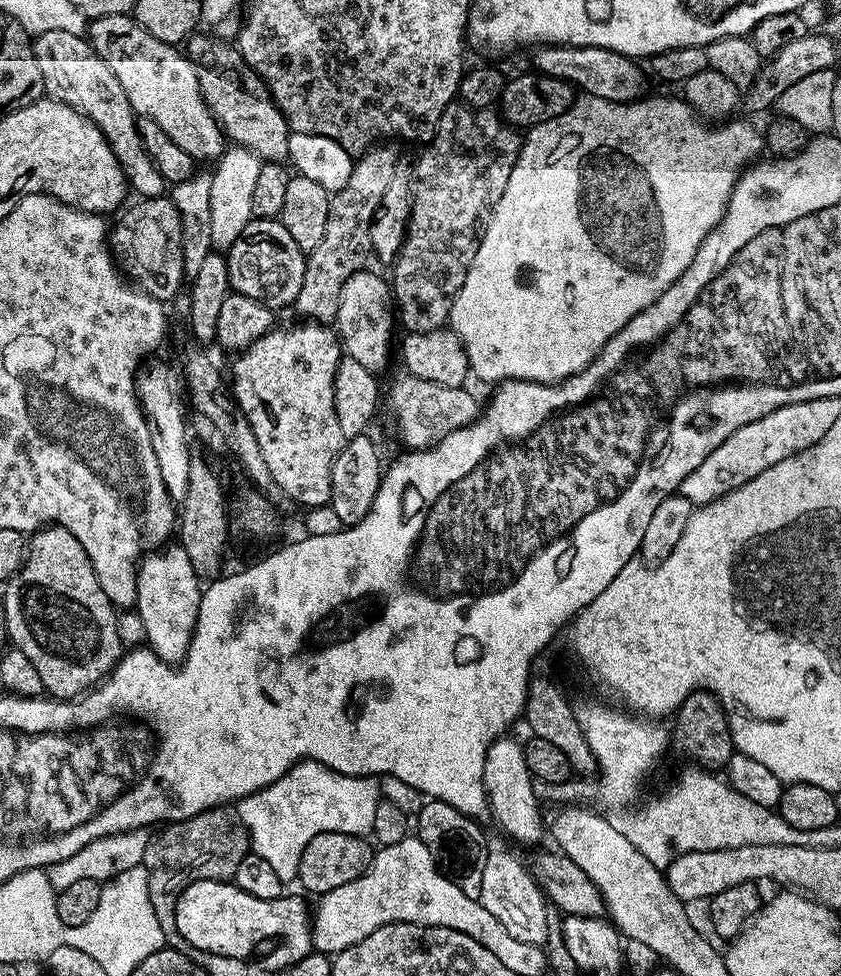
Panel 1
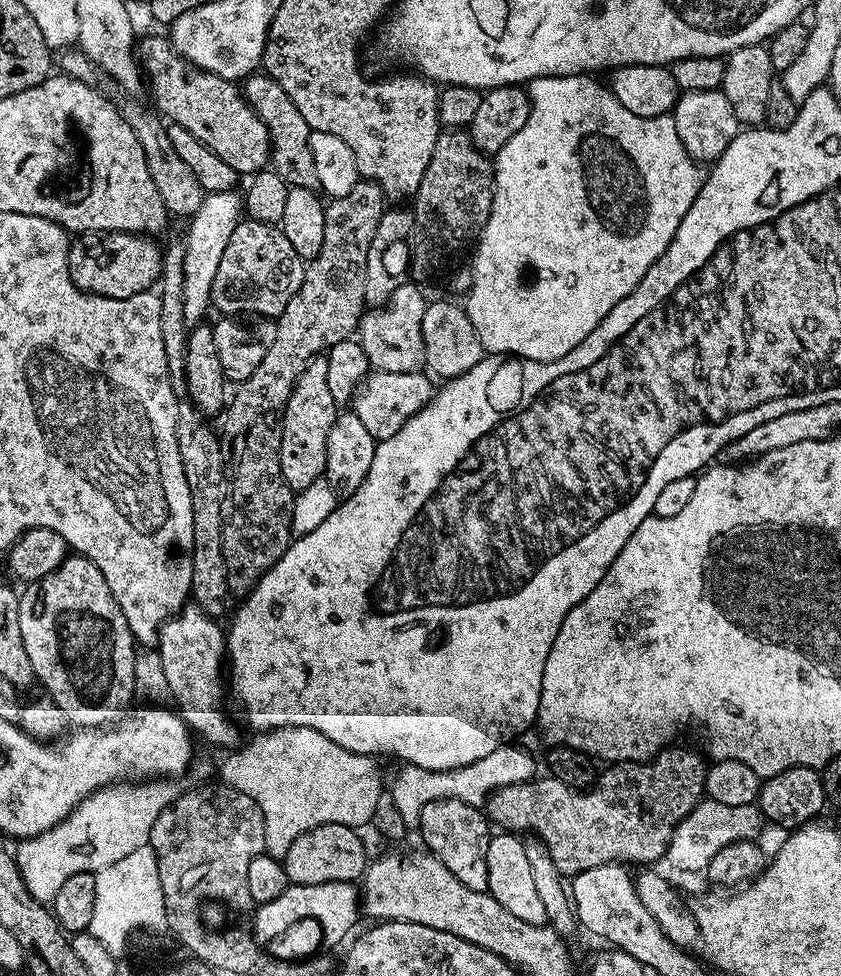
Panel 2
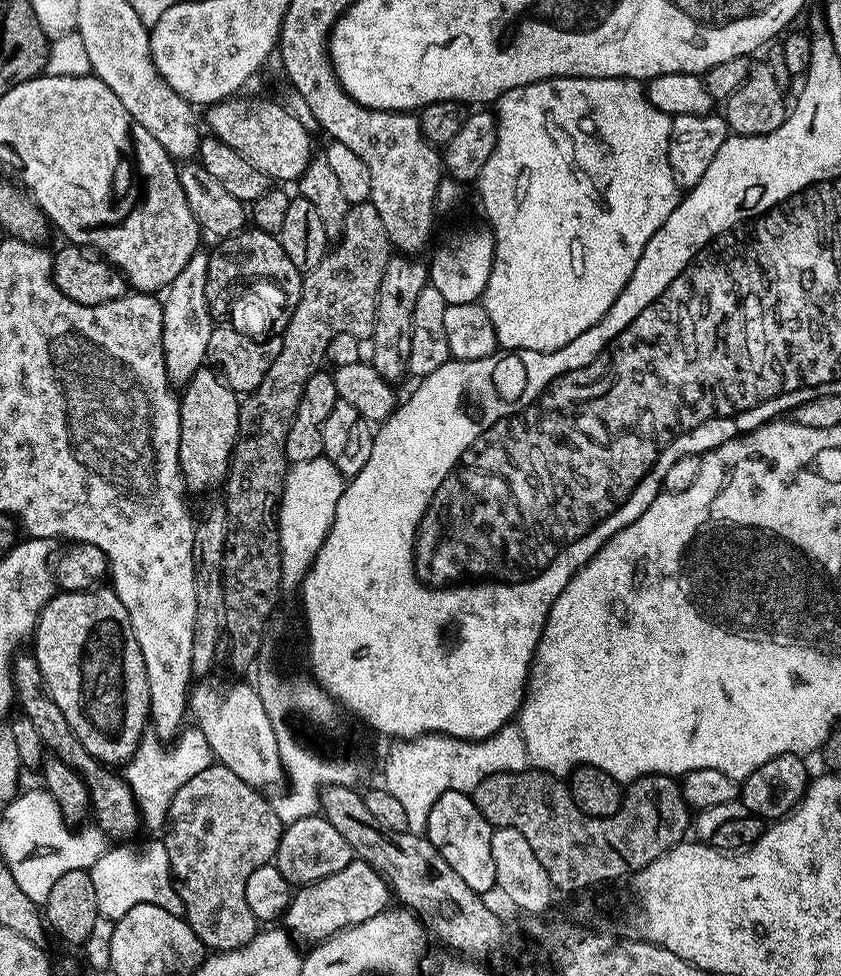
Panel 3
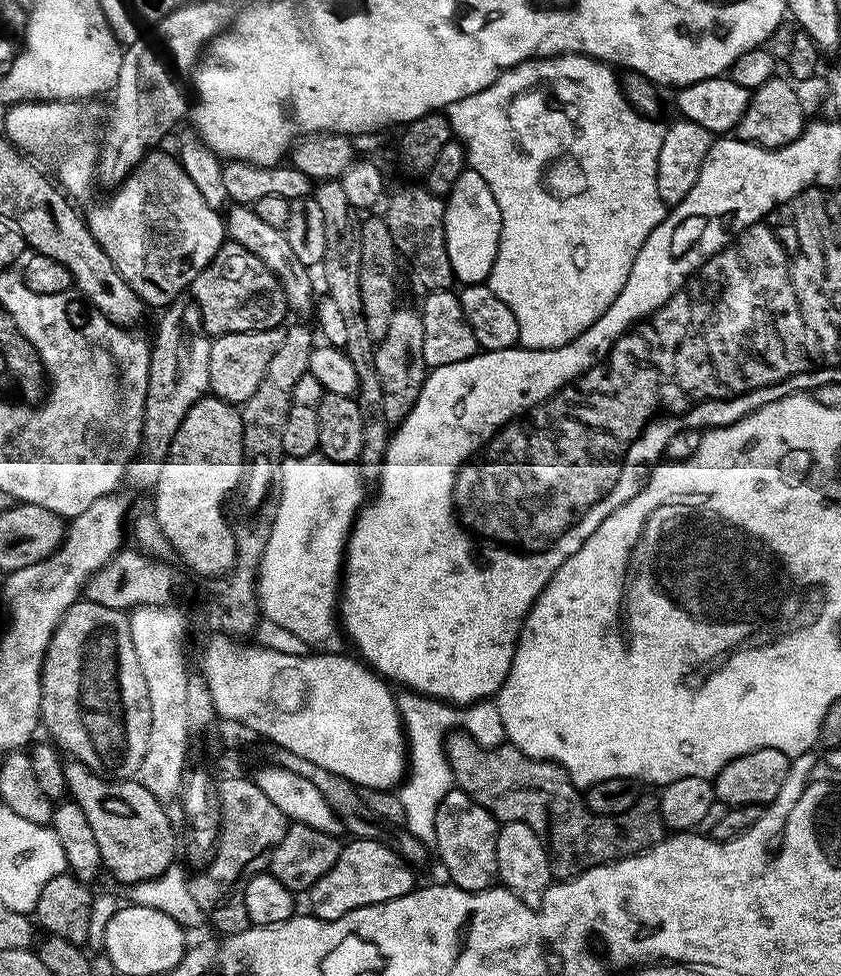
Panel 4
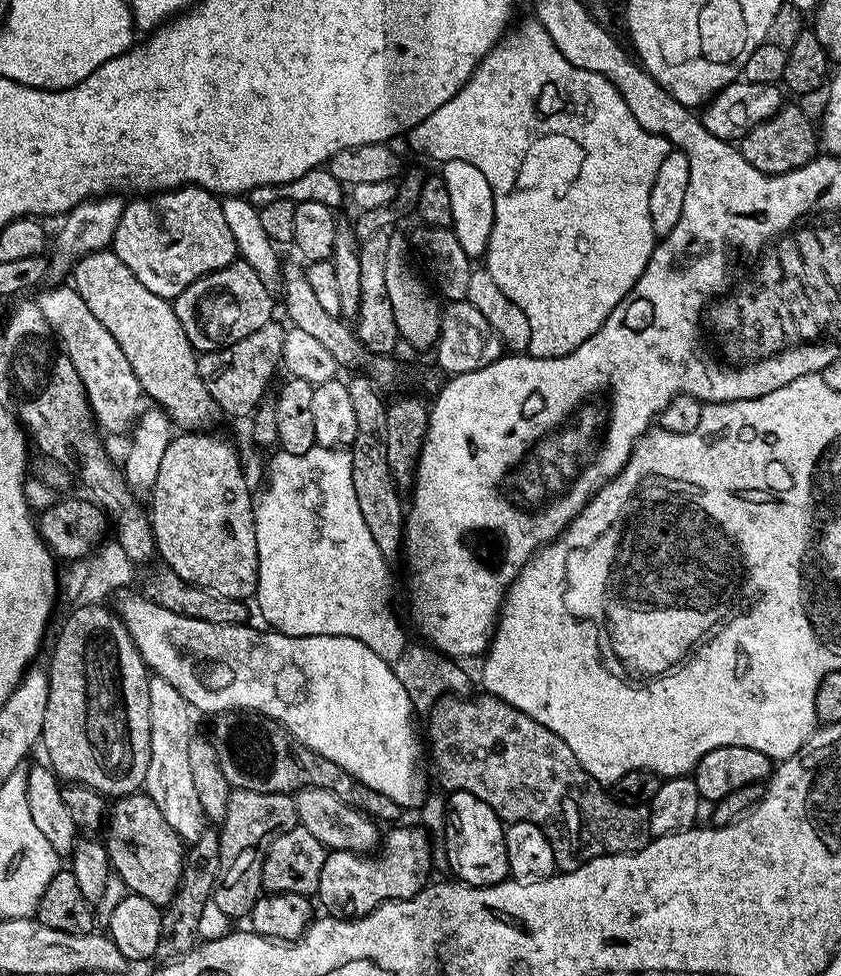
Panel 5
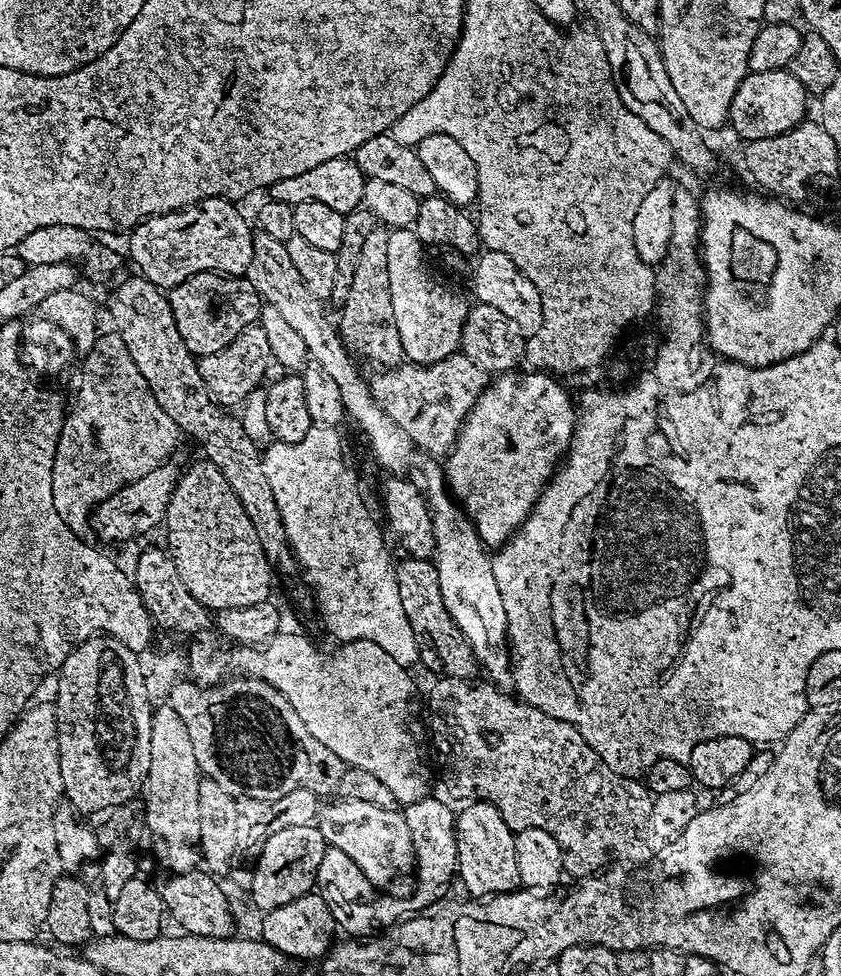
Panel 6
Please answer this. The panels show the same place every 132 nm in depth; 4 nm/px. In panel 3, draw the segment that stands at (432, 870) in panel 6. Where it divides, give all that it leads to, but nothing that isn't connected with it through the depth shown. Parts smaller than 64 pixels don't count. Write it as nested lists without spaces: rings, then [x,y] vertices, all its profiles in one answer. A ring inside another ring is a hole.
[[[354,858],[350,862],[350,866],[338,870],[338,874],[330,874],[330,878],[322,878],[313,884],[297,887],[292,900],[288,903],[288,908],[284,912],[282,924],[297,941],[319,942],[328,940],[334,934],[341,932],[342,929],[366,922],[378,913],[385,911],[389,907],[388,900],[390,901],[390,889],[382,878],[382,874],[378,874],[378,870],[374,870],[374,866]]]

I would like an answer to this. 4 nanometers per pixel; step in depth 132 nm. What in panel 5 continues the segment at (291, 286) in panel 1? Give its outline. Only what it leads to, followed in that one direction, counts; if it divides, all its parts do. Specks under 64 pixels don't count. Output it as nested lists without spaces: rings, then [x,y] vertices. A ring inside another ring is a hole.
[[[237,258],[225,268],[214,270],[186,286],[186,290],[176,296],[174,307],[178,322],[182,322],[182,330],[186,330],[186,338],[190,338],[197,353],[216,352],[270,323],[272,296],[254,266]]]

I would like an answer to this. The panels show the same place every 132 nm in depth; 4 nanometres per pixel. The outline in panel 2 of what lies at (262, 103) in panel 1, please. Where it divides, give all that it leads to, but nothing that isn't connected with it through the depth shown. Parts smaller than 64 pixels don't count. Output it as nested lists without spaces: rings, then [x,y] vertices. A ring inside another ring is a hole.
[[[253,74],[243,81],[242,91],[244,99],[255,110],[262,122],[266,122],[266,130],[270,134],[272,155],[270,157],[271,171],[287,182],[289,188],[319,189],[318,174],[314,167],[314,154],[310,152],[310,138],[312,127],[302,118],[298,106],[290,102],[290,94],[274,82],[274,78],[267,74]]]

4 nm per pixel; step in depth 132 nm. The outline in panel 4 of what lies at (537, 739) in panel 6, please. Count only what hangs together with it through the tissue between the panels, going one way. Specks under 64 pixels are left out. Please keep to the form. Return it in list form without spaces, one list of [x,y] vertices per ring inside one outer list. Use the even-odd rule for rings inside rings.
[[[459,730],[453,731],[444,741],[444,751],[447,752],[454,784],[459,791],[465,792],[470,799],[478,802],[478,806],[486,809],[497,822],[526,822],[526,826],[530,826],[530,830],[538,834],[548,855],[552,875],[557,881],[571,880],[580,872],[599,864],[611,864],[628,856],[636,856],[647,848],[652,848],[666,835],[660,802],[655,795],[641,795],[640,800],[630,806],[630,810],[617,816],[599,816],[584,805],[581,789],[574,783],[573,777],[559,764],[553,764],[550,760],[535,760],[522,754],[522,750],[511,746],[484,748]]]

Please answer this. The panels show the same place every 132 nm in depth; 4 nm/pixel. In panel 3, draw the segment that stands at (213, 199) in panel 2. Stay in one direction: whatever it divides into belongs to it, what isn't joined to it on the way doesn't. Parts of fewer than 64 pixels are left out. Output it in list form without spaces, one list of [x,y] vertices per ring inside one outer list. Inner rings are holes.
[[[201,250],[196,252],[190,262],[186,262],[186,267],[182,269],[182,274],[174,278],[174,282],[169,284],[163,293],[164,308],[159,309],[162,318],[162,354],[166,362],[169,381],[173,385],[183,386],[188,383],[189,378],[205,367],[208,360],[208,347],[210,346],[210,334],[214,327],[212,313],[208,311],[206,302],[206,270],[208,269],[209,253]]]

